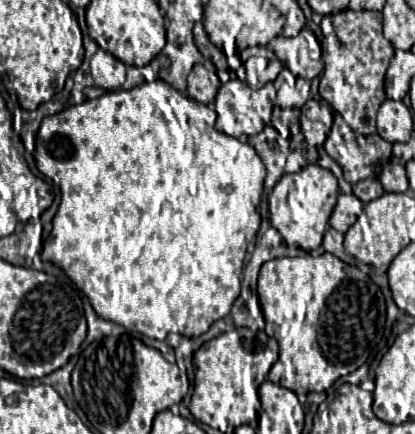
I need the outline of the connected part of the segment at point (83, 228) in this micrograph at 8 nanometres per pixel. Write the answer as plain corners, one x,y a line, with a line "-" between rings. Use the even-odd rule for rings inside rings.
157,79
153,83
143,83
129,91
117,89
107,91
97,99
87,99
81,105
73,105
63,109
57,115
45,117
35,143
35,161
39,172
61,187
61,205
57,215
53,217
51,237
43,243
41,259
59,265
67,277
89,297
95,313
107,321
125,325
131,331
139,331
149,339
163,341
167,333
179,333
183,337
199,337
203,331
211,327
217,319
225,317
241,291
241,273
243,261
247,253
247,243
251,243
259,231
261,217
257,205
263,193
265,165
261,157
249,143
241,143
235,137
219,133
215,127
215,111
207,105
201,105
177,89
169,87
169,83

